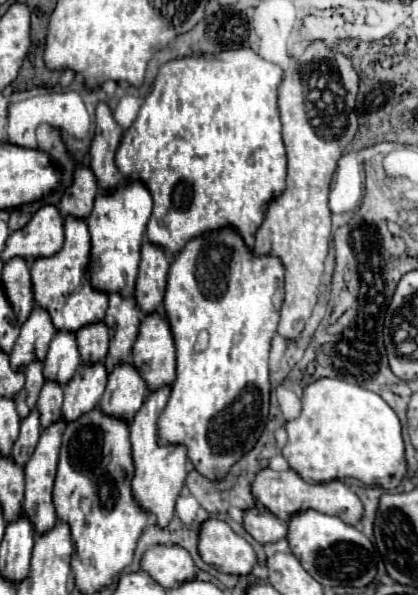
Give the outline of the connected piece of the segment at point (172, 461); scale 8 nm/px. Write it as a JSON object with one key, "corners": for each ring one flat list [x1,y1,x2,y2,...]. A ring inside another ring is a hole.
{"corners":[[168,386,150,392,140,412,130,422,130,444,134,458,134,478,132,478,134,500,138,502,138,506,142,506,142,510,146,510,146,514,152,514,156,518,160,528,166,528,174,516,174,502,184,486,186,462,188,462,184,446,158,446,156,422,164,410,168,394,170,394]]}

